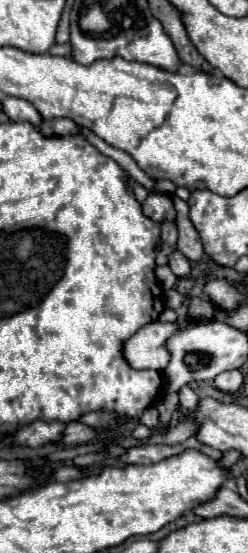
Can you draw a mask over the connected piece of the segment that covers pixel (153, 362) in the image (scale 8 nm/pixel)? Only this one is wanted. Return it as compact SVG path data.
M154 321L144 325L138 333L134 333L124 343L124 357L134 369L158 369L164 371L170 361L170 351L166 349L166 341L178 331L190 325L192 321L174 321L162 323Z

